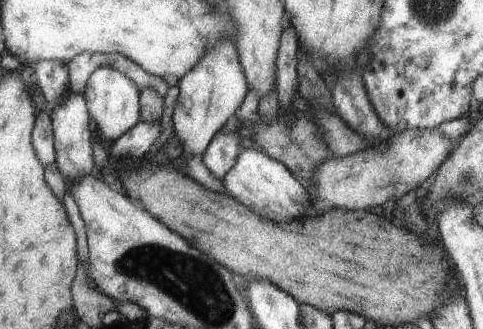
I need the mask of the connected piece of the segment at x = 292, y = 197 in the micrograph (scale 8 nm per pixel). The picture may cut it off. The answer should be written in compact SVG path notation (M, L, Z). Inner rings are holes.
M241 148L235 165L225 174L221 182L224 190L233 199L262 218L283 224L312 214L309 192L284 165L261 150Z

